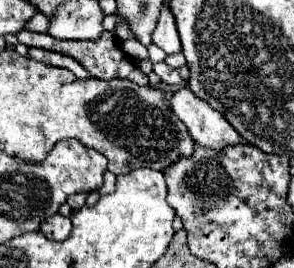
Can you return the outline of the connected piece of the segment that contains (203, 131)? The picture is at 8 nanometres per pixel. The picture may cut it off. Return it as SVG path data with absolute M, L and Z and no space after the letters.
M188 88L178 90L170 106L174 114L186 124L190 136L198 146L220 150L226 146L236 146L236 144L246 144L242 142L242 136L236 134L236 130L214 110L208 102L202 102L196 98Z

